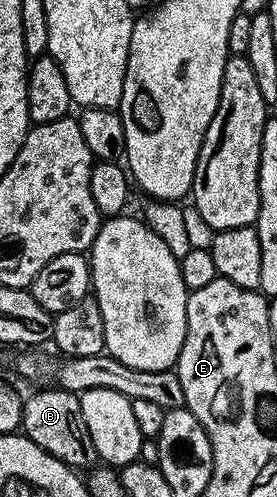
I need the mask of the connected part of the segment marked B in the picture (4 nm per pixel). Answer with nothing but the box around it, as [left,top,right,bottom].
[21,388,97,468]

